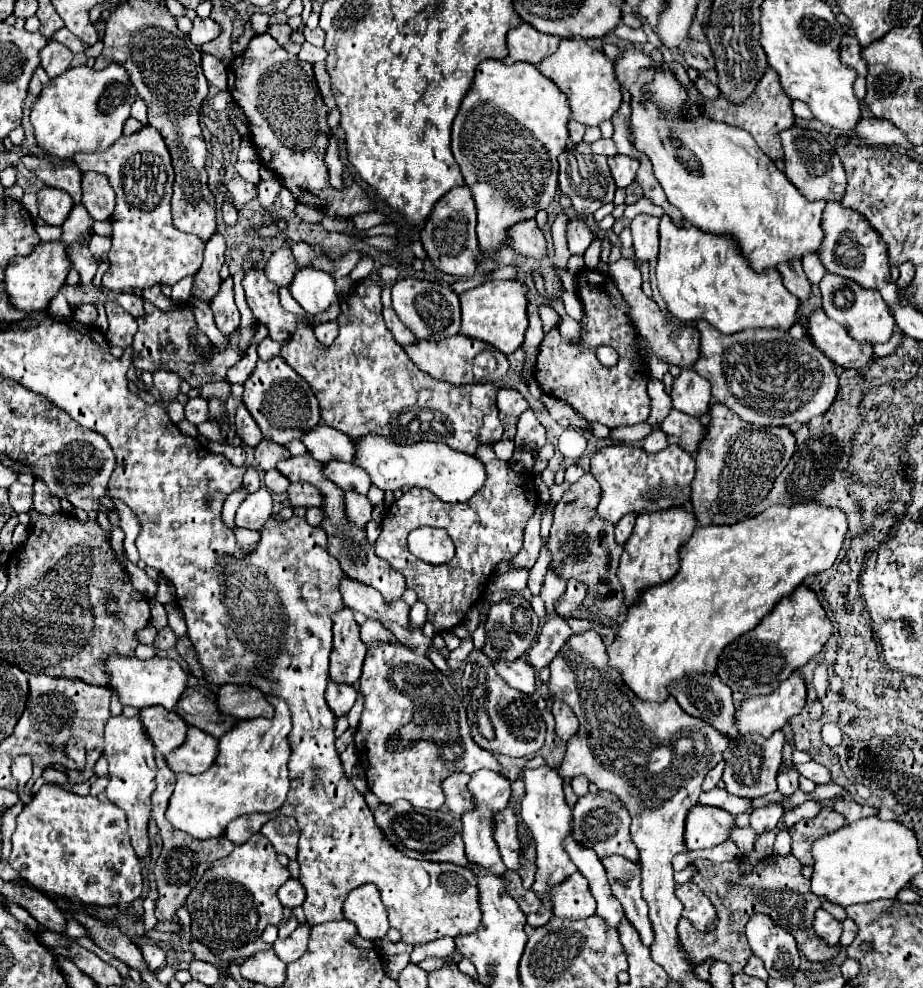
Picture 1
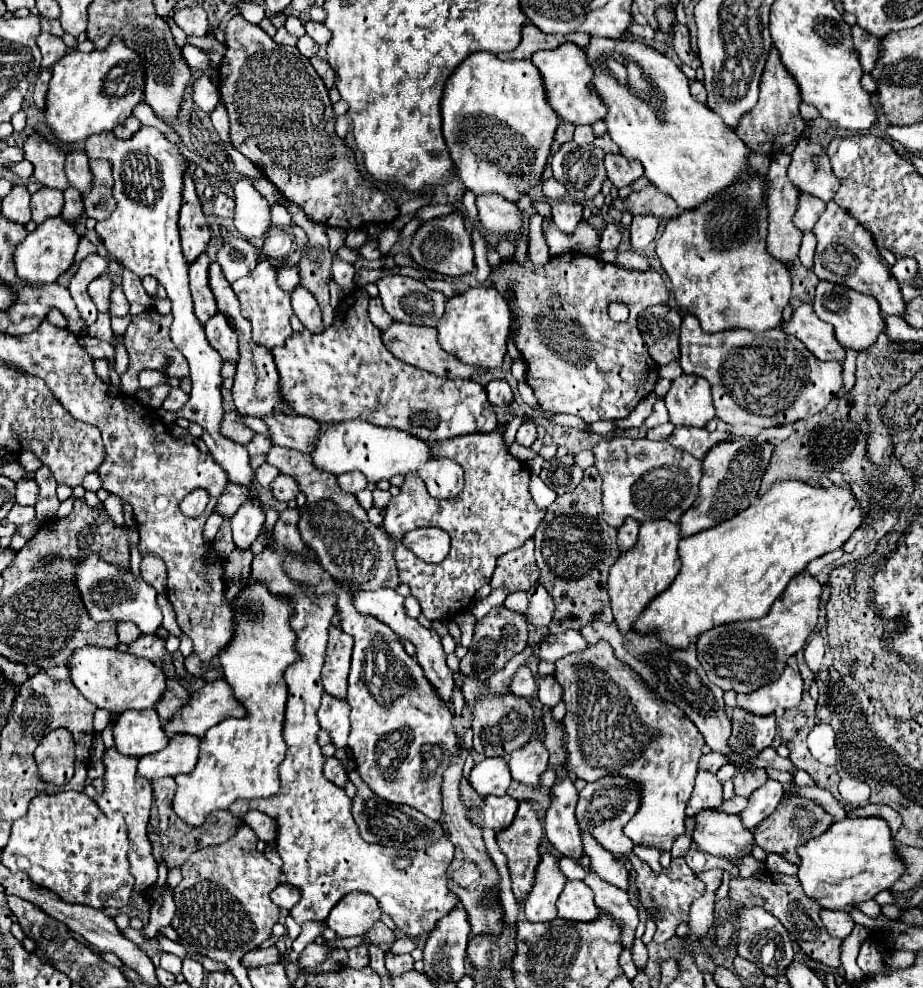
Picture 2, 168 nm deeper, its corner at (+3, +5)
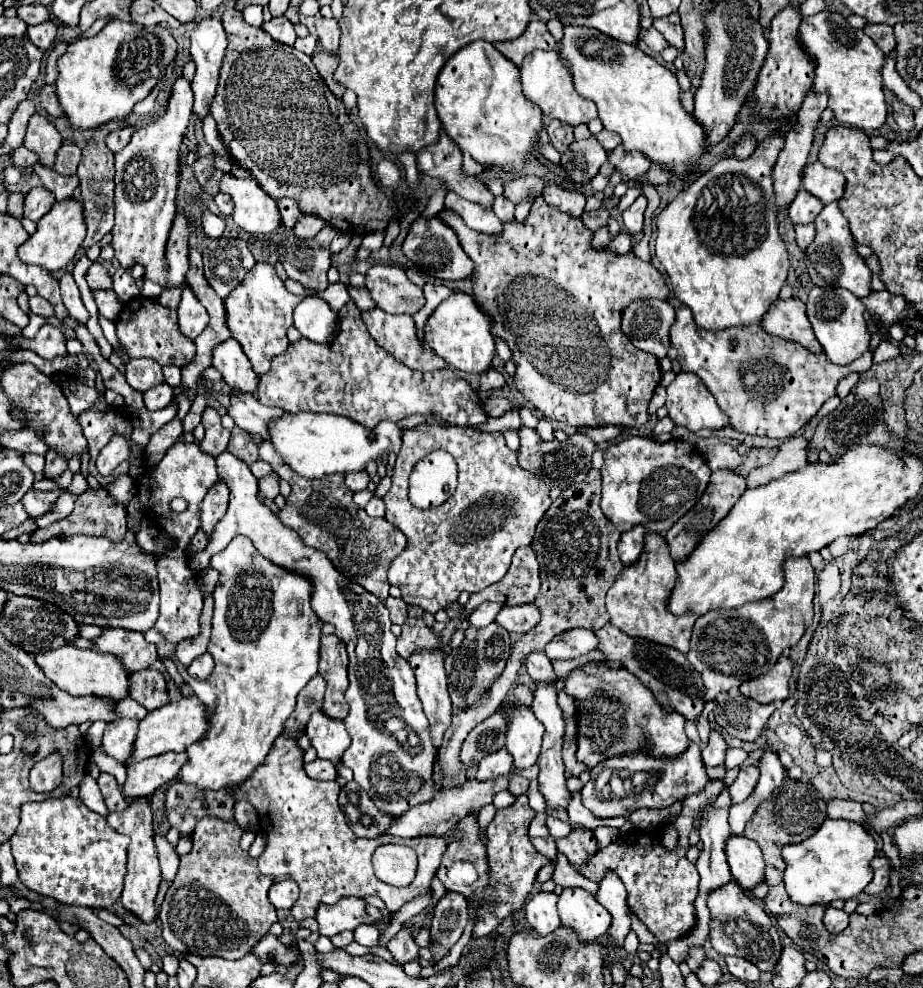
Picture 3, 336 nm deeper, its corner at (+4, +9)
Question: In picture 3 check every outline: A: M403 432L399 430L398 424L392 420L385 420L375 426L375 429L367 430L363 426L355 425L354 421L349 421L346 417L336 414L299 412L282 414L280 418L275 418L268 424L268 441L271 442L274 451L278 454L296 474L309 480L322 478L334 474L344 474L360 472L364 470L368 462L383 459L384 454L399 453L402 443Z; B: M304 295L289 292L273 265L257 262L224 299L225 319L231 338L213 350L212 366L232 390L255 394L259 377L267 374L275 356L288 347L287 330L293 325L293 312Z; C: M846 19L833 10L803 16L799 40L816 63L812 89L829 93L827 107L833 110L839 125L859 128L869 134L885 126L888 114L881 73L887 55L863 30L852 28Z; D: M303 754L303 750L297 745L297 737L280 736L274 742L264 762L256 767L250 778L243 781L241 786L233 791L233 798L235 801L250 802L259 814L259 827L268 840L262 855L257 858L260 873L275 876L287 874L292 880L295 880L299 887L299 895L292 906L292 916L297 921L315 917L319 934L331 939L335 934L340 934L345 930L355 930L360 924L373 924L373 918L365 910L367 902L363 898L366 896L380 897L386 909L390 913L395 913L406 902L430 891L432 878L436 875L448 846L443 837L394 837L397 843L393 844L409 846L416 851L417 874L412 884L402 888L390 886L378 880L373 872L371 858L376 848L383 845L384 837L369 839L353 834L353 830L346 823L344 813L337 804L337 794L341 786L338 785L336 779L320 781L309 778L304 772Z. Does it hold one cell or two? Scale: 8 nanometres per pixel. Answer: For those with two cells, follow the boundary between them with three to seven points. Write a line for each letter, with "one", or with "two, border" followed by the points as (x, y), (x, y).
A: one
B: two, border (231, 336), (247, 358), (251, 369), (259, 376)
C: one
D: two, border (362, 899), (350, 895), (343, 896), (334, 903), (323, 903), (315, 911), (315, 916)

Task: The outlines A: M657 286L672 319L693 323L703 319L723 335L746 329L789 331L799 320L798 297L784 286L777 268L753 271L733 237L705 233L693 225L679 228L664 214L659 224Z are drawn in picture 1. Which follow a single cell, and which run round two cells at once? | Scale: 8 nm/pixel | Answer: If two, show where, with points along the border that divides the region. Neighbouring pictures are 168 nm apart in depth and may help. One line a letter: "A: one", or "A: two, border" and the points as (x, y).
A: one

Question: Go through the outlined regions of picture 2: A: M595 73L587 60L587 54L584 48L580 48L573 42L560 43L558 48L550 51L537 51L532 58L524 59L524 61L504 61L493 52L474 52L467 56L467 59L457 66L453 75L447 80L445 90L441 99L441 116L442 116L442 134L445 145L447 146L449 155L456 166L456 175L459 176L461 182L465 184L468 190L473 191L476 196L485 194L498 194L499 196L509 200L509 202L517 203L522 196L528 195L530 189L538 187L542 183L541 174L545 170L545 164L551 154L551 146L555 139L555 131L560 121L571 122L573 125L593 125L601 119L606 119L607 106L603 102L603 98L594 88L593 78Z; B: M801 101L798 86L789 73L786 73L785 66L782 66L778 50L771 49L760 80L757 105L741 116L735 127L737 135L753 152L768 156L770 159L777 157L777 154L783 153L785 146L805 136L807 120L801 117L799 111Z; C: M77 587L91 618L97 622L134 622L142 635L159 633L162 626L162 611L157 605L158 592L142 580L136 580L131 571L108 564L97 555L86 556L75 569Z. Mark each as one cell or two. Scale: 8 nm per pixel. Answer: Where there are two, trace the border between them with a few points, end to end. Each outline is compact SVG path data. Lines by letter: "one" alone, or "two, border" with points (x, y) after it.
A: two, border (531, 59), (542, 77), (546, 100), (561, 119)
B: one
C: one

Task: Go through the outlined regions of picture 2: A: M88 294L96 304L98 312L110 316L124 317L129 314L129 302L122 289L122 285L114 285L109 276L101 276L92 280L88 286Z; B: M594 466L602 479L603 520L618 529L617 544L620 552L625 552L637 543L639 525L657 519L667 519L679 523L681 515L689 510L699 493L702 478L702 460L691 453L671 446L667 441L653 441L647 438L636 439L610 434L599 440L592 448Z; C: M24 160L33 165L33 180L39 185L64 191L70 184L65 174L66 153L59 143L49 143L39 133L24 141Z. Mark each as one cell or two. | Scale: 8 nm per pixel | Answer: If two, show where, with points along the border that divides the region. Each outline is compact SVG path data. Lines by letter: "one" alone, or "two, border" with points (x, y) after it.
A: two, border (114, 285), (109, 295), (110, 313)
B: two, border (640, 522), (628, 516), (618, 526), (618, 529)
C: one

